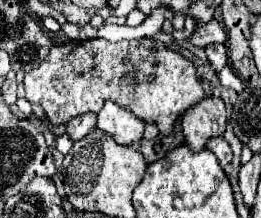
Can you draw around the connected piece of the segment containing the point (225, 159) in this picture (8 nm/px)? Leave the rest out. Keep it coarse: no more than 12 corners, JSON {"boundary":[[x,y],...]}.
{"boundary":[[223,137],[209,139],[215,153],[223,169],[231,163],[231,147]]}

